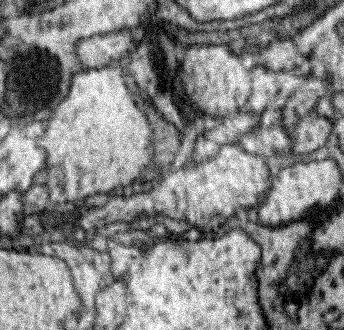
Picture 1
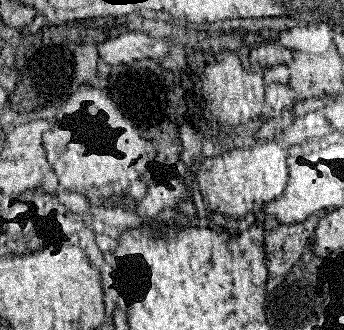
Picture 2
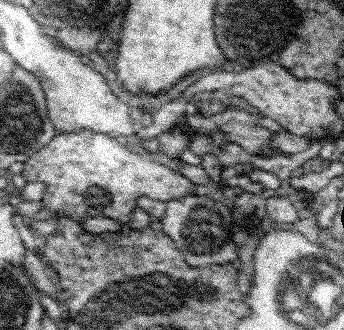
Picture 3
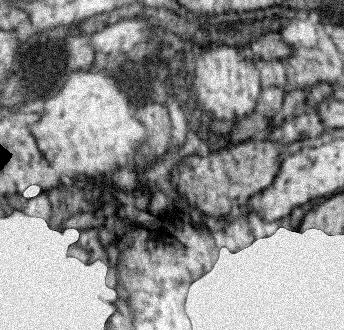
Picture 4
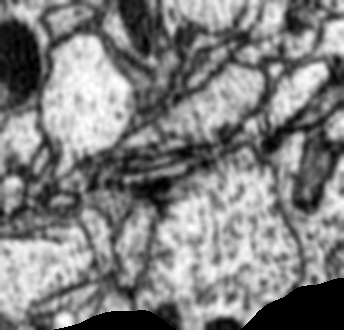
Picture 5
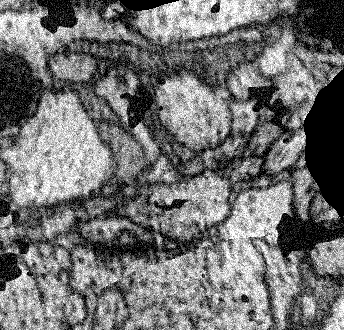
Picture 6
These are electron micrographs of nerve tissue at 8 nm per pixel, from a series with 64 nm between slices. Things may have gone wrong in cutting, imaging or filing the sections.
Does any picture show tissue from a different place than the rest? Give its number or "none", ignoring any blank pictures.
3

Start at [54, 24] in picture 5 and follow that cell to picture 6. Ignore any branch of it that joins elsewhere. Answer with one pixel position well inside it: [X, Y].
[78, 68]

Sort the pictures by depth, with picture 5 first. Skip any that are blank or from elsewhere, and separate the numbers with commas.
5, 1, 6, 4, 2

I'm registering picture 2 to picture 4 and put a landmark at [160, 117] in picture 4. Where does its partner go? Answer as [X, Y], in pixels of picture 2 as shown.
[168, 125]

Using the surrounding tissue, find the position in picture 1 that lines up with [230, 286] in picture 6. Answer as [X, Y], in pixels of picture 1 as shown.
[216, 284]

